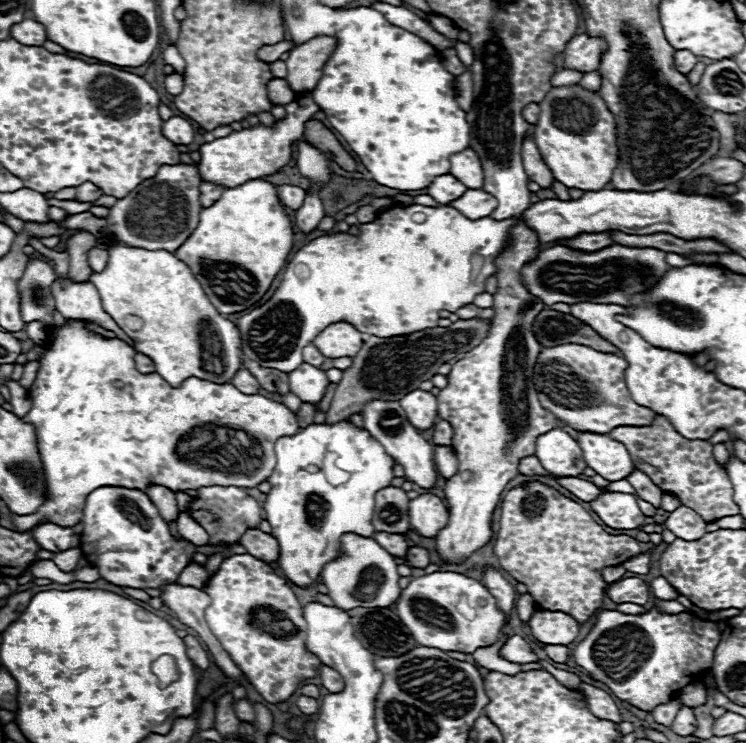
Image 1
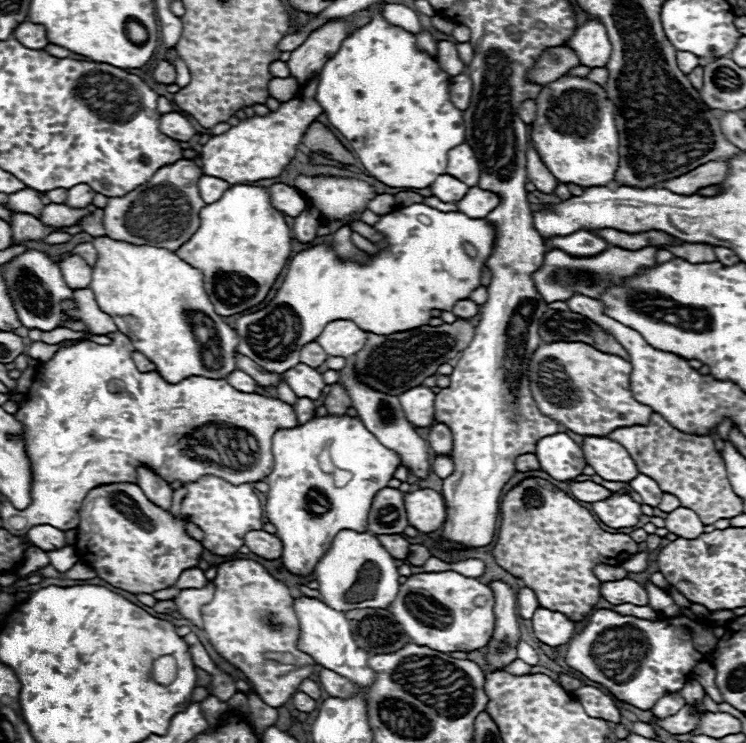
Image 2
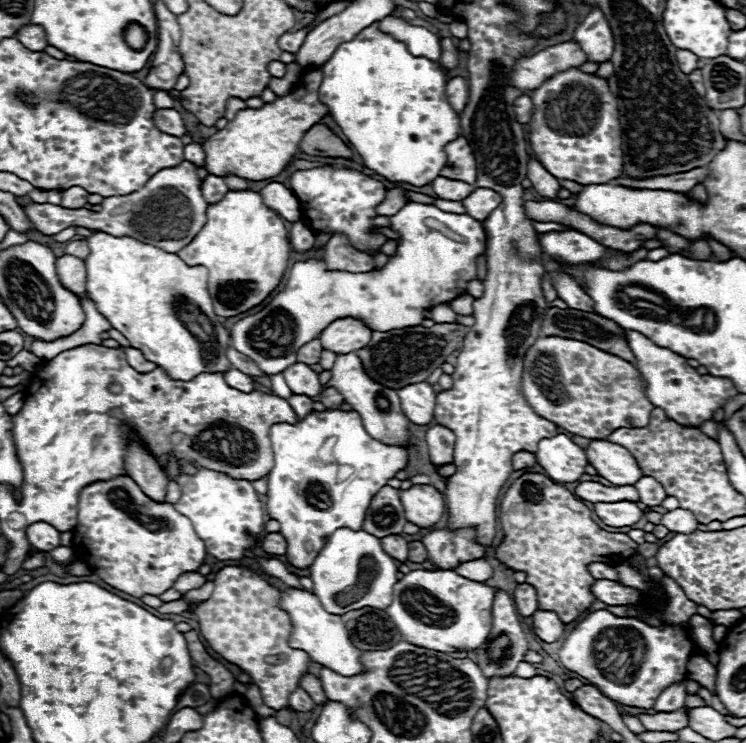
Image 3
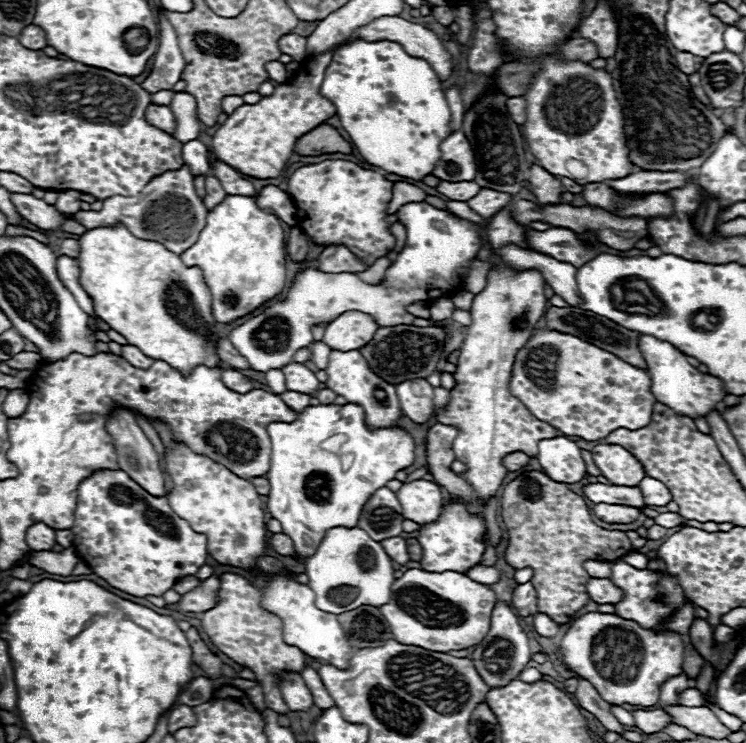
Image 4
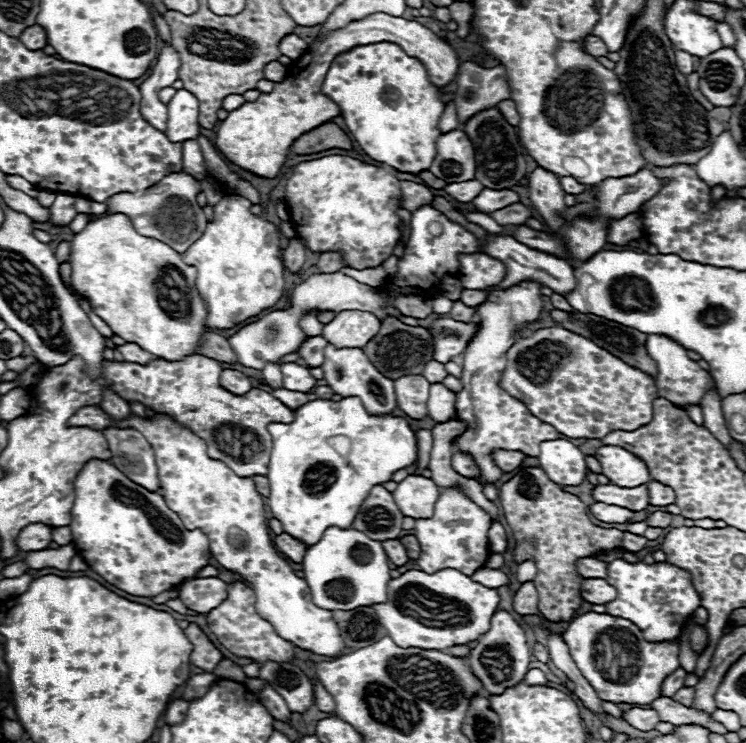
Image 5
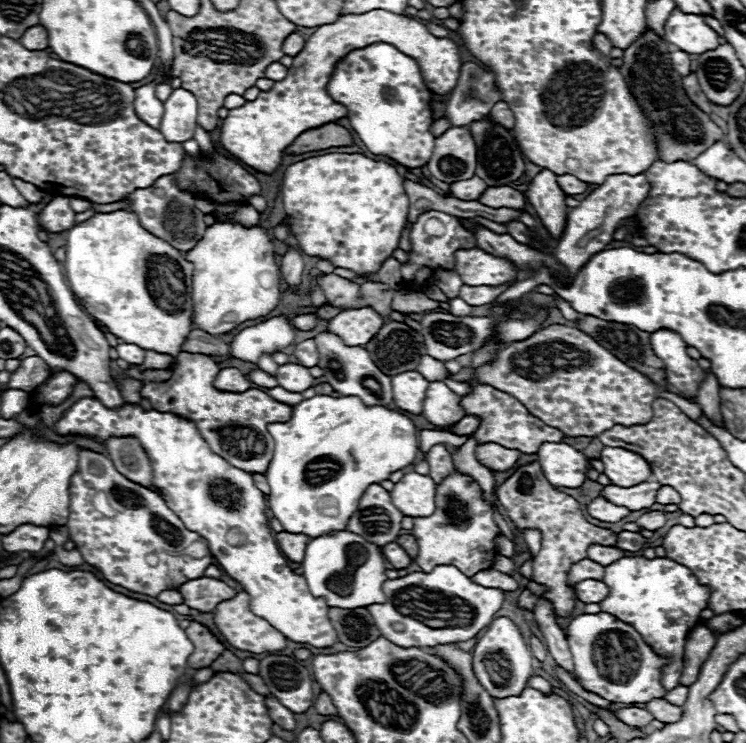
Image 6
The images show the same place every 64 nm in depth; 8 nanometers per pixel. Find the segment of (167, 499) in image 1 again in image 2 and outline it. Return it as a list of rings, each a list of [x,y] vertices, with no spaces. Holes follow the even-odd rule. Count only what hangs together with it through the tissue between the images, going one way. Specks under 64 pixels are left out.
[[[138,468],[138,486],[142,492],[156,504],[162,506],[164,510],[172,508],[172,488],[166,484],[160,476],[156,476],[148,468]]]

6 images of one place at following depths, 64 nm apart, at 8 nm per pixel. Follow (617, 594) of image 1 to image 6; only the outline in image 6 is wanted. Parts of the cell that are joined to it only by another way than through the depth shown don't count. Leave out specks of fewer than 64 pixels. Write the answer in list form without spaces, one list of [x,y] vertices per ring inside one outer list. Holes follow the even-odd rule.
[[[582,580],[576,584],[576,596],[584,604],[602,602],[610,594],[610,588],[602,580]]]

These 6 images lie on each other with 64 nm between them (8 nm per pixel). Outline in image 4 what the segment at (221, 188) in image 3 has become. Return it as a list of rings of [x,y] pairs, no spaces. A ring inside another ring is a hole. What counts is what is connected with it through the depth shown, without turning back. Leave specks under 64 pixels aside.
[[[208,176],[208,178],[206,178],[206,196],[204,196],[206,208],[212,210],[218,202],[222,202],[224,196],[226,196],[226,192],[224,192],[220,180],[214,178],[214,176]]]

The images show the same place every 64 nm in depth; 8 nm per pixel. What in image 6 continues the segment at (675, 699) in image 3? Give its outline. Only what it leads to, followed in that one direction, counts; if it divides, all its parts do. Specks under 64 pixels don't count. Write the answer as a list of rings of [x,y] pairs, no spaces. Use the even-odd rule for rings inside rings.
[[[644,556],[636,558],[620,558],[604,568],[606,586],[610,588],[610,596],[600,602],[600,608],[608,614],[614,614],[622,622],[632,624],[644,638],[646,644],[650,644],[660,654],[674,656],[672,664],[664,668],[662,686],[666,690],[672,690],[680,684],[680,676],[684,670],[682,654],[688,632],[698,624],[700,612],[708,604],[708,588],[700,586],[696,576],[692,572],[670,560],[670,558],[654,558],[648,560]]]

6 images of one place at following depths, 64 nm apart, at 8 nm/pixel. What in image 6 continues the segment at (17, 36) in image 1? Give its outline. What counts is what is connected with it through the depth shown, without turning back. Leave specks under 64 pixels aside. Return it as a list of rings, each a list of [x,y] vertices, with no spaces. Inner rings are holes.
[[[32,26],[32,28],[28,28],[28,30],[22,34],[20,44],[26,46],[28,50],[44,50],[44,48],[48,48],[46,28],[44,28],[44,26]]]

